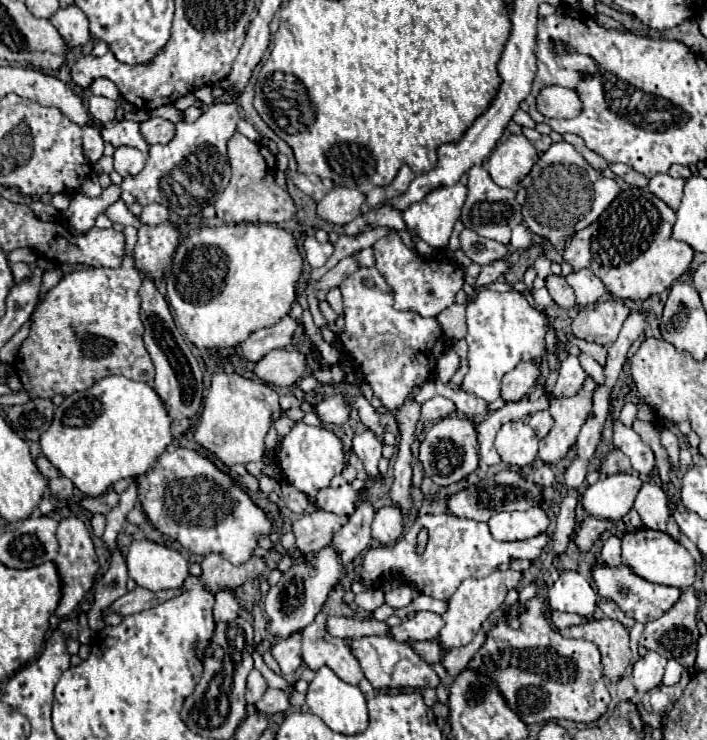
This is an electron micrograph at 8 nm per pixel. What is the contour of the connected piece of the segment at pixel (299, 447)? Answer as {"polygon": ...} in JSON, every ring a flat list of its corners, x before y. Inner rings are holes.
{"polygon":[[297,422,293,426,293,430,289,432,289,436,281,440,277,458,279,458,281,470,283,470,285,478,289,480,289,484,293,484,299,492,307,494,309,498,315,498,321,488,329,486,331,478,337,476,345,464,341,440,333,432,325,430,323,426,315,428,315,426,303,424,303,422]]}

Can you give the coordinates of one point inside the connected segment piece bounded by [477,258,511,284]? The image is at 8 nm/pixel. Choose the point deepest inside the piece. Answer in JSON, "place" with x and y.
{"place":[494,271]}

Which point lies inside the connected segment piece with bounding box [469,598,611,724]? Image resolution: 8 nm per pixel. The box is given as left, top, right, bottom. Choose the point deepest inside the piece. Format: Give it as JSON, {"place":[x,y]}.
{"place":[543,677]}

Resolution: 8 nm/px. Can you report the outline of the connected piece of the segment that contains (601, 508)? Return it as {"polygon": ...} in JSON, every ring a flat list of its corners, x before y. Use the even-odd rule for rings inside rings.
{"polygon":[[637,474,605,476,581,492,581,504,591,516,617,522,633,508,641,484]]}

